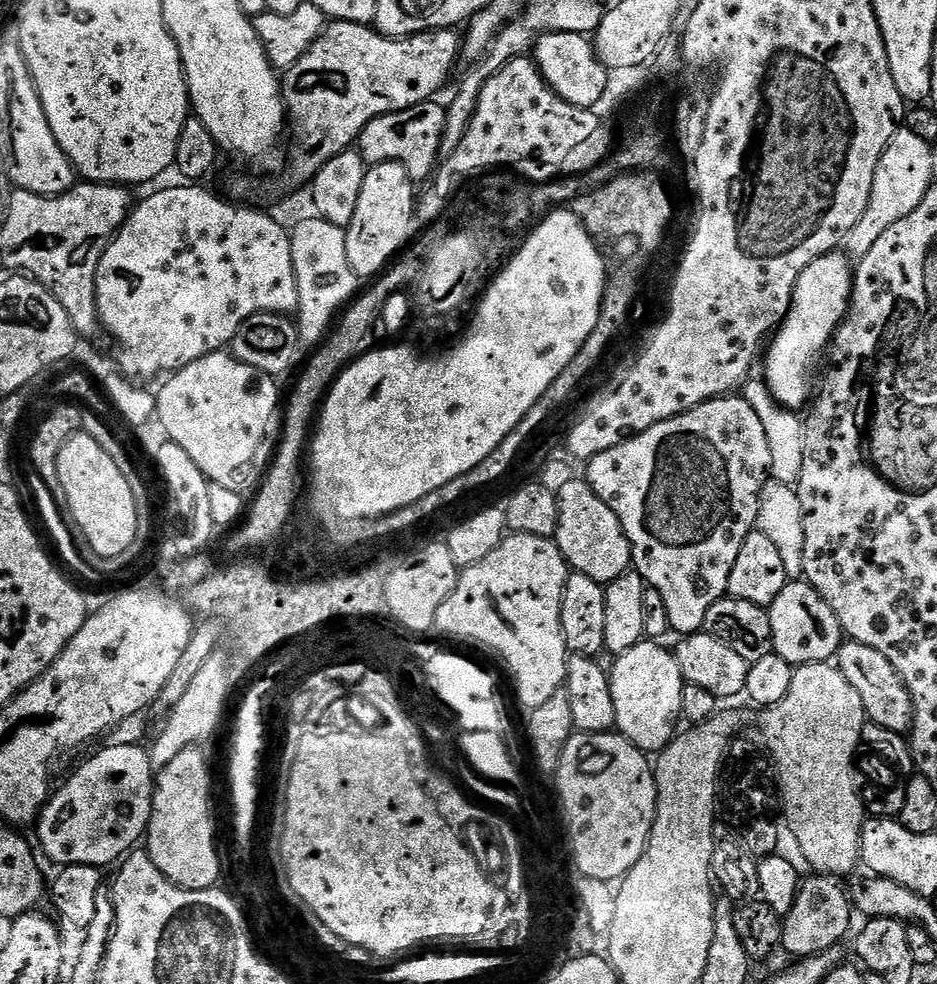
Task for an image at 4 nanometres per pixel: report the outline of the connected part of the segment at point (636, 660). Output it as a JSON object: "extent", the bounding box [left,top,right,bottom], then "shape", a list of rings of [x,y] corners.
{"extent":[610,643,686,754],"shape":[[[638,643],[629,652],[619,653],[616,665],[610,668],[610,679],[619,735],[645,754],[659,754],[673,741],[677,731],[676,719],[679,721],[682,716],[686,681],[675,655],[669,649],[667,652],[648,643]]]}

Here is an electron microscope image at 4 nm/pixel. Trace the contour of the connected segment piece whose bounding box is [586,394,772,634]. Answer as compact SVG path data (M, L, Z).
M740 394L716 396L705 404L699 404L697 408L690 408L687 412L650 426L645 432L631 436L610 450L602 450L602 454L587 461L588 484L594 490L594 494L598 494L598 498L602 498L602 502L606 502L610 510L614 510L618 522L622 522L622 530L632 547L632 568L651 591L653 588L660 595L660 600L664 603L664 612L668 615L668 624L674 631L680 632L679 634L695 634L701 631L704 627L706 610L727 593L728 579L734 570L734 562L738 562L742 542L757 527L760 519L760 494L769 483L771 467L770 442L766 442L766 430L762 426L762 418L754 414L754 406L750 406L750 402L746 402Z

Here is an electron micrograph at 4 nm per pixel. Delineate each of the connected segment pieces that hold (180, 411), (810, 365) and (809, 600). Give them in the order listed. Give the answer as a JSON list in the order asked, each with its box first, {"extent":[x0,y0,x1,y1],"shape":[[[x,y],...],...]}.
[{"extent":[155,350,282,496],"shape":[[[221,350],[176,369],[165,380],[168,381],[155,393],[155,415],[164,427],[164,436],[190,454],[210,484],[217,484],[240,496],[255,493],[268,471],[282,427],[282,392],[280,396],[277,377],[246,362],[238,362],[227,351]]]},{"extent":[762,250,853,410],"shape":[[[840,250],[820,256],[809,268],[802,270],[792,291],[788,313],[771,337],[772,345],[768,348],[768,361],[762,373],[772,397],[784,408],[800,410],[800,407],[803,409],[809,403],[814,392],[812,371],[816,368],[816,359],[824,347],[825,351],[831,345],[832,337],[836,335],[836,329],[848,310],[853,279],[853,261],[848,261]]]},{"extent":[766,582,842,666],"shape":[[[807,582],[785,584],[766,608],[772,631],[772,650],[793,666],[831,661],[842,643],[842,629],[834,610]]]}]

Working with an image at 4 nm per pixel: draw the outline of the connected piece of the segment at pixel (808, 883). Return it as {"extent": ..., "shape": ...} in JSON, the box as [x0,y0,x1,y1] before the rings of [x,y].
{"extent":[782,874,853,958],"shape":[[[812,874],[801,883],[796,892],[796,901],[791,910],[782,920],[782,948],[789,952],[792,958],[803,958],[824,954],[827,948],[832,948],[848,932],[852,924],[853,909],[850,907],[850,896],[839,888],[835,879],[823,874]]]}

